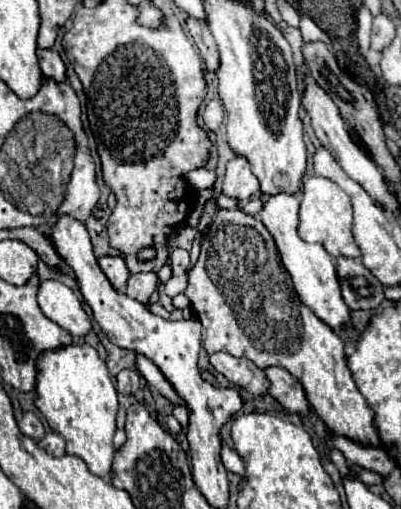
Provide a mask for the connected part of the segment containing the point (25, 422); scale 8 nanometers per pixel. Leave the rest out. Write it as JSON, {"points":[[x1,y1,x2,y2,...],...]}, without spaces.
{"points":[[24,413,24,419,18,425,20,425,20,431,34,441,40,441,44,437,44,427,34,413]]}

